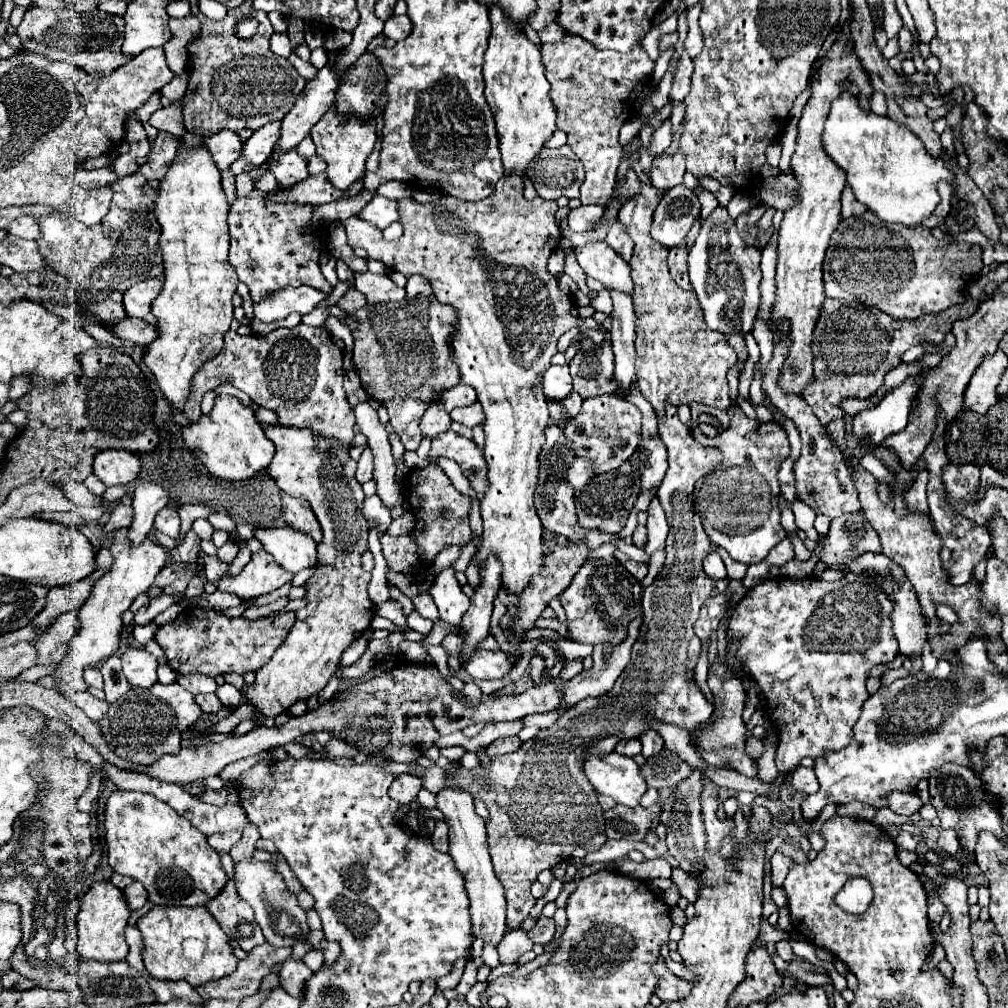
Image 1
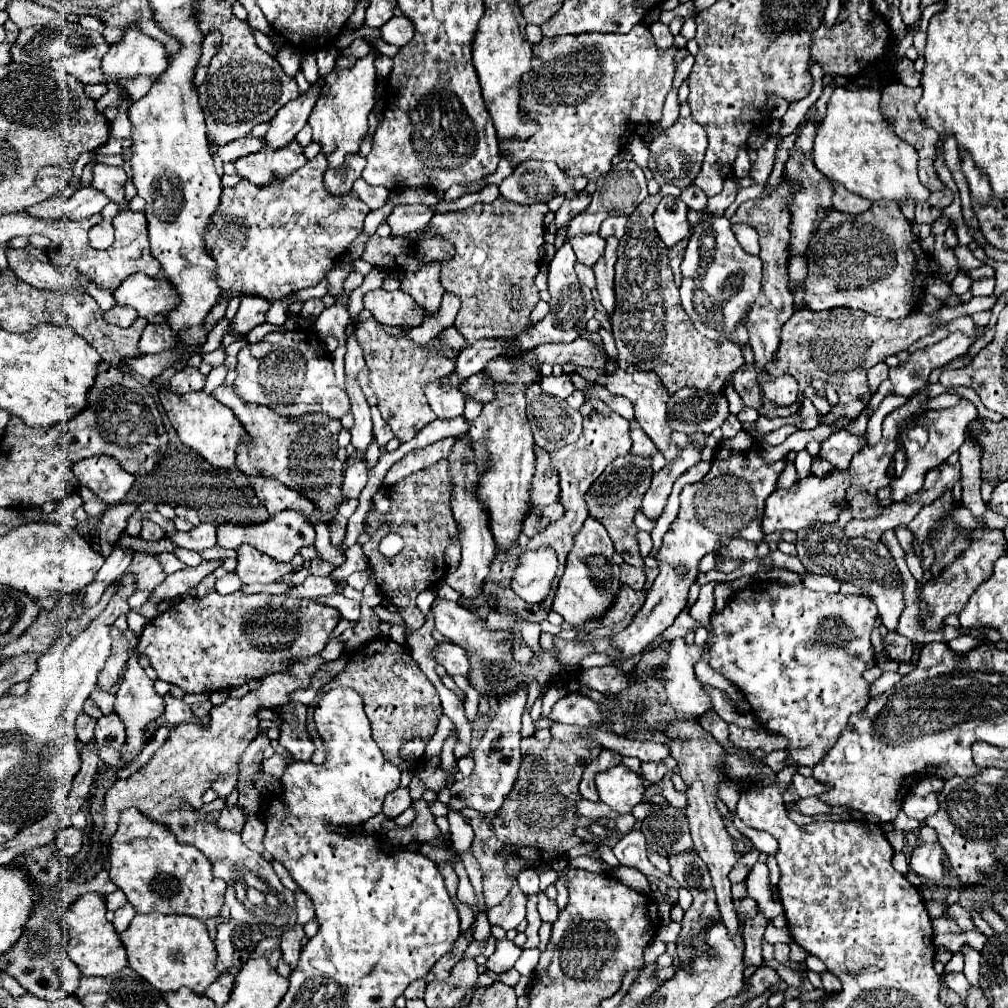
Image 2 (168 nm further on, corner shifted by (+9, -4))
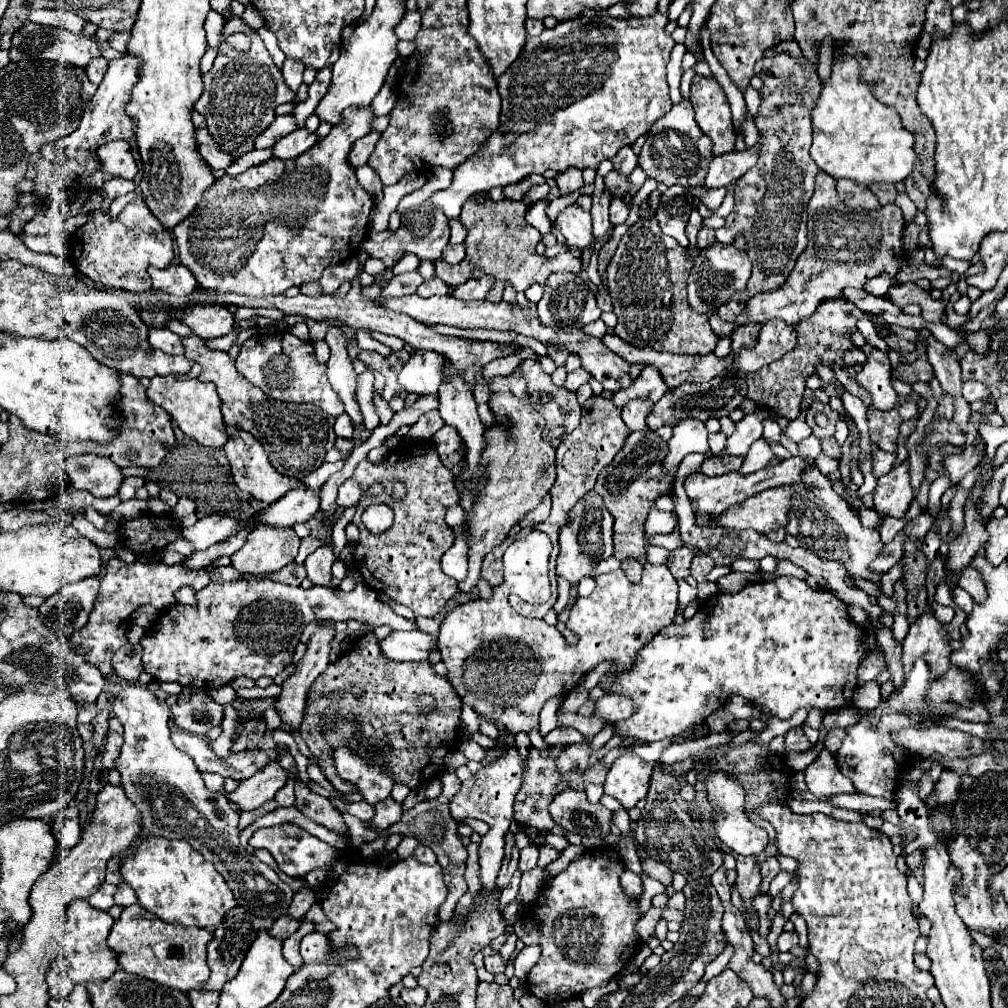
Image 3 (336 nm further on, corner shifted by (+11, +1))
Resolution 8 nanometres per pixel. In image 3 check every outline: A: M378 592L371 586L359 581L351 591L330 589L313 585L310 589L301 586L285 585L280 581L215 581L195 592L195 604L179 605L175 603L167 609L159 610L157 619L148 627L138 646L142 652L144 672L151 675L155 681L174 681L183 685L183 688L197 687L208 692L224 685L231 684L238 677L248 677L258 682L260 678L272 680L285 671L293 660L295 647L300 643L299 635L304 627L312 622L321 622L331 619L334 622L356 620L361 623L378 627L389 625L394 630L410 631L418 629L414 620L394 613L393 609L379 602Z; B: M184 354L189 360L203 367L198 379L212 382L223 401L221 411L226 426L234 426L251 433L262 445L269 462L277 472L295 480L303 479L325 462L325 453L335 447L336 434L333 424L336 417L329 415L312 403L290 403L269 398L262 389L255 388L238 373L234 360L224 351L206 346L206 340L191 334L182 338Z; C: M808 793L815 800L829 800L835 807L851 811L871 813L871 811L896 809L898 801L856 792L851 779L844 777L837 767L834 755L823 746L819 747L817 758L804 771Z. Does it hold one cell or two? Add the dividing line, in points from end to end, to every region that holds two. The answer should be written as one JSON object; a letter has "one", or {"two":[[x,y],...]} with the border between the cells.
{"A":"one","B":"one","C":{"two":[[856,792],[841,792],[831,795],[827,799]]}}

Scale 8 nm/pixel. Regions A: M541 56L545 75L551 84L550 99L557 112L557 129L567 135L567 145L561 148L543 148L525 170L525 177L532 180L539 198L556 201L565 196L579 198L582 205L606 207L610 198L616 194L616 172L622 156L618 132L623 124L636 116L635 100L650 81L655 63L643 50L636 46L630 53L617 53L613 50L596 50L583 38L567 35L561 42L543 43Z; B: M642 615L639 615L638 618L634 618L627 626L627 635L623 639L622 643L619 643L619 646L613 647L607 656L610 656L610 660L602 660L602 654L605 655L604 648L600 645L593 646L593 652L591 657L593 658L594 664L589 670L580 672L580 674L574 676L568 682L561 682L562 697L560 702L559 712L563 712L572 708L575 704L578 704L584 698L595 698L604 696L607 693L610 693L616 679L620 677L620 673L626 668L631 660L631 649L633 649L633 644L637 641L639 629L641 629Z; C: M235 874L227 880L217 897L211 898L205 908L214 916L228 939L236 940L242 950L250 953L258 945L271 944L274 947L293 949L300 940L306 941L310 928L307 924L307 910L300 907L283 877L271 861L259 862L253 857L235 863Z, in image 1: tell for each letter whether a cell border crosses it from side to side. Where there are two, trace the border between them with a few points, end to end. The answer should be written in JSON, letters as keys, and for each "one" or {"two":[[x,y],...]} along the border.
{"A":{"two":[[567,145],[581,162],[584,172],[579,197]]},"B":"one","C":{"two":[[233,877],[237,894],[253,910],[255,921],[259,925],[266,941]]}}

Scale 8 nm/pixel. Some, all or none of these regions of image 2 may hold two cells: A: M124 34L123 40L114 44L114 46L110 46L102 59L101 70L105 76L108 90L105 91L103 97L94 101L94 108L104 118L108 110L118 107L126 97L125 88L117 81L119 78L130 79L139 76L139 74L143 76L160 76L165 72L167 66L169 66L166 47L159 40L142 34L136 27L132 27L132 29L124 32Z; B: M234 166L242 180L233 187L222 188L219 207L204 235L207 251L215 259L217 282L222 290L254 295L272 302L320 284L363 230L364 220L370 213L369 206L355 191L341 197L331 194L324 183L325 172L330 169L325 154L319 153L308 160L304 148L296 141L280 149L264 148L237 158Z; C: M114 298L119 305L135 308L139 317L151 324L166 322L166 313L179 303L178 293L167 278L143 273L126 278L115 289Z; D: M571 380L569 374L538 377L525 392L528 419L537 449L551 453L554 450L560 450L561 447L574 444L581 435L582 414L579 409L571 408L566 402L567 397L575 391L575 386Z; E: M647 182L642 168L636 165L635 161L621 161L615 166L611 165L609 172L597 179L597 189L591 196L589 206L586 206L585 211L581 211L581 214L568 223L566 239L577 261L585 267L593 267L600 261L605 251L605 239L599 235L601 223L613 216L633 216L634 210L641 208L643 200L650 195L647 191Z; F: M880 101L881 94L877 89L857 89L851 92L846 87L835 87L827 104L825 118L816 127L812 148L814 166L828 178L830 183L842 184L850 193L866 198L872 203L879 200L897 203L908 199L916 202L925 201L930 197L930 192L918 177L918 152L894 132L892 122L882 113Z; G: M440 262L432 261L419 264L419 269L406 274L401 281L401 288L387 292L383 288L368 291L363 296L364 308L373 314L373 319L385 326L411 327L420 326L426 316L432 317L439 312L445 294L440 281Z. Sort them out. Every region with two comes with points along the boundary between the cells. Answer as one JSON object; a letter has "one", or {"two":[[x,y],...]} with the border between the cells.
{"A":"one","B":{"two":[[308,160],[283,180],[273,180],[267,184],[258,185],[246,178],[242,179]]},"C":"one","D":{"two":[[542,378],[540,382],[542,389],[549,394],[565,399]]},"E":{"two":[[598,233],[574,234],[567,240]]},"F":"one","G":{"two":[[400,289],[415,301],[427,315]]}}

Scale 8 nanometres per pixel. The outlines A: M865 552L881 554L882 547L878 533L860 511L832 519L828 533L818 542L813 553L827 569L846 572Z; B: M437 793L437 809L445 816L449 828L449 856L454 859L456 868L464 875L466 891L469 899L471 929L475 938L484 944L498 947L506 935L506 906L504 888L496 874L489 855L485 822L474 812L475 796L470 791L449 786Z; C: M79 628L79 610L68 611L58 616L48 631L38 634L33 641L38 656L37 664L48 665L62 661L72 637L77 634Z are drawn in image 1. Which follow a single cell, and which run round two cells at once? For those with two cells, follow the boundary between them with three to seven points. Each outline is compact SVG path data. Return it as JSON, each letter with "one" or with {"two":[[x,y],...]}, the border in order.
{"A":"one","B":"one","C":"one"}

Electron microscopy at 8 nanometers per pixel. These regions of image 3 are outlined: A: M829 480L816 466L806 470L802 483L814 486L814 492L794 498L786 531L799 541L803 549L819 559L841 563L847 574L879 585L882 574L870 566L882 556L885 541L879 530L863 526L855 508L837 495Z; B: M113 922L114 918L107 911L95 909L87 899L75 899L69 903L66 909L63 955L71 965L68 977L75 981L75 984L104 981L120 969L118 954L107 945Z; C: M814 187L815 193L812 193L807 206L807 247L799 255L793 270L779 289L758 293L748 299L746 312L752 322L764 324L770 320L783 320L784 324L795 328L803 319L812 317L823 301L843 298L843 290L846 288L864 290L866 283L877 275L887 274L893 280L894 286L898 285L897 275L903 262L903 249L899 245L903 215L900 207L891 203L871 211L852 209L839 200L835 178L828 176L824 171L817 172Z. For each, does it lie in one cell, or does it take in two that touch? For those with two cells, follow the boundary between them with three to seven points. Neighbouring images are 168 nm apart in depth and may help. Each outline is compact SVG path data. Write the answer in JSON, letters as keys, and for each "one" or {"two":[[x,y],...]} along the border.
{"A":"one","B":"one","C":"one"}

